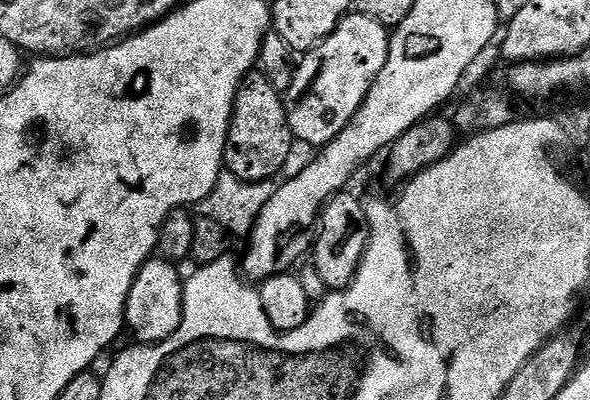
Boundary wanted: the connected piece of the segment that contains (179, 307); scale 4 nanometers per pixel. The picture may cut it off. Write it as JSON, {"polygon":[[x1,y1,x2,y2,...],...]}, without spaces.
{"polygon":[[155,255,146,261,129,291,129,299,125,303,123,320,128,334,138,344,159,345,167,341,181,327,183,318,183,289,184,278,179,278,178,264,164,261,162,257]]}

